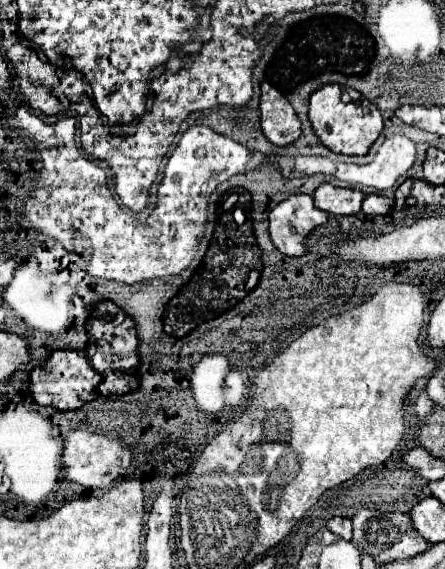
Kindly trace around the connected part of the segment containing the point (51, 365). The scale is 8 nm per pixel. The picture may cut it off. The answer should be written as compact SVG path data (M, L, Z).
M56 351L52 353L52 357L46 359L44 367L32 371L30 389L38 405L54 407L58 411L76 411L84 403L96 399L96 387L100 385L100 381L100 373L90 365L84 351Z

